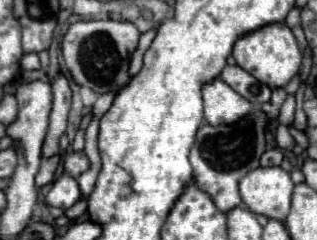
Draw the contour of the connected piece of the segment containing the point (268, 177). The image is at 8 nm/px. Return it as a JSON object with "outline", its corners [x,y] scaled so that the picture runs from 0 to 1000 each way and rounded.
{"outline":[[[883,692],[808,700],[757,750],[757,808],[776,867],[801,892],[826,892],[896,925],[915,883],[927,758],[915,725]]]}

